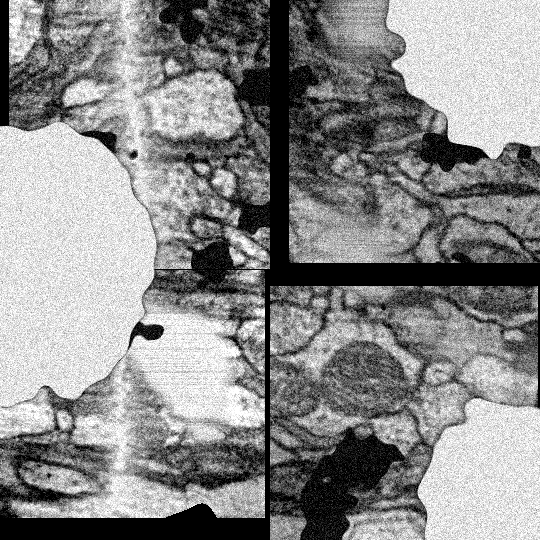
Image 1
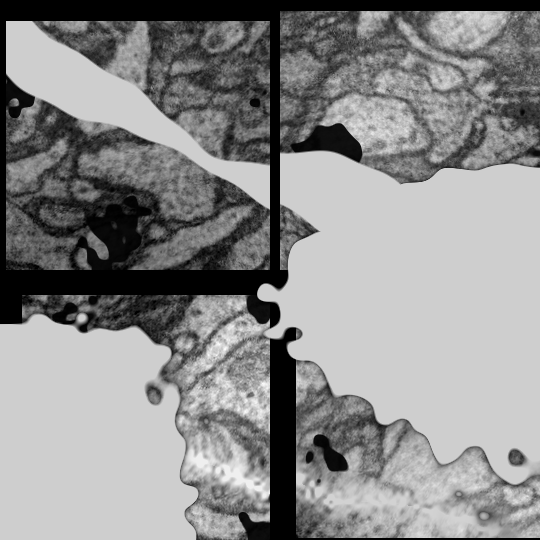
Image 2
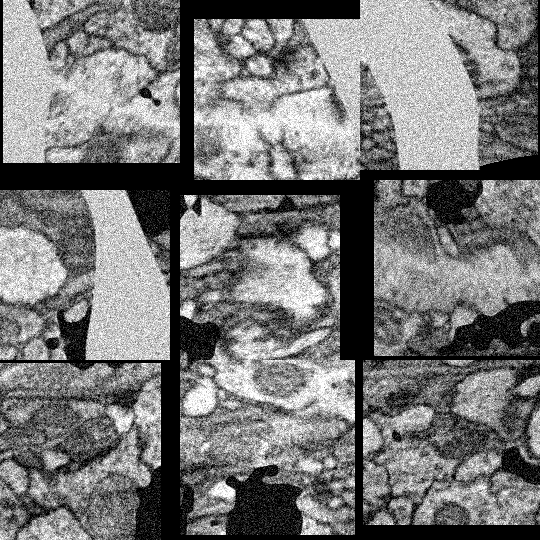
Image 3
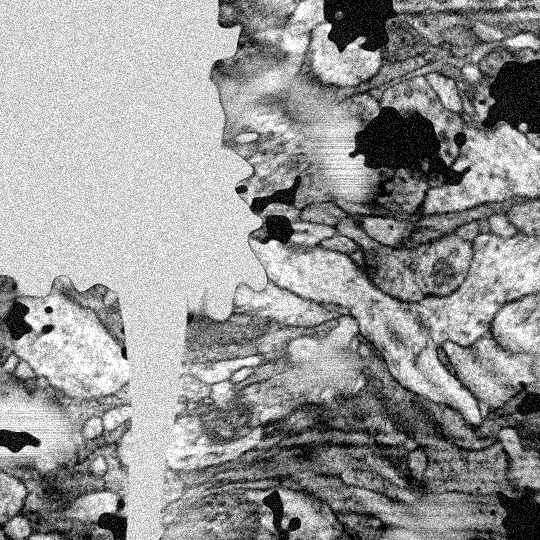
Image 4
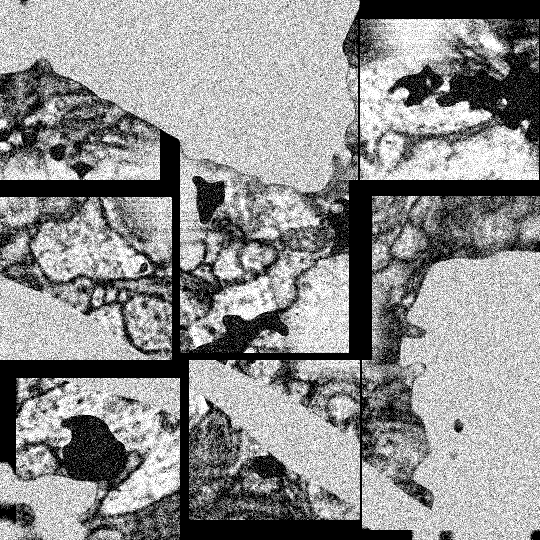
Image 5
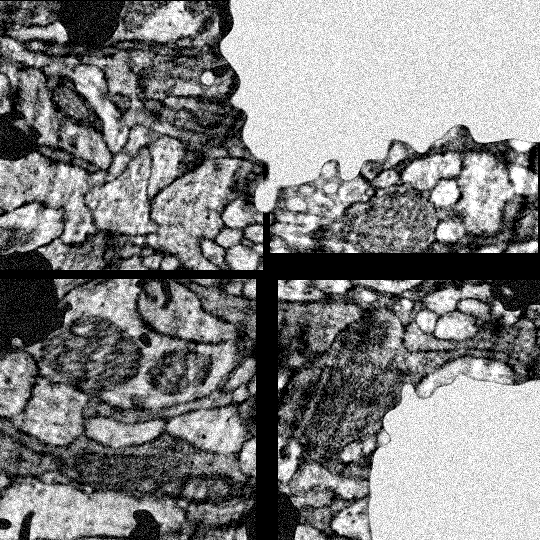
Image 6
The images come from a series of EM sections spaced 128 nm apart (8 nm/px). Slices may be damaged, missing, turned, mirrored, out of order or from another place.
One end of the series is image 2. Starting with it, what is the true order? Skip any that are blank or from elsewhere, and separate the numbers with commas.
2, 1, 6, 5, 4, 3

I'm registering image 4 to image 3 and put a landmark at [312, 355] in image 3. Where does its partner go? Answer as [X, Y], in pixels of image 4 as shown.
[236, 459]

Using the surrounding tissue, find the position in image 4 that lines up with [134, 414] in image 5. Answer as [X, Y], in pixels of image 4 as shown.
[443, 309]

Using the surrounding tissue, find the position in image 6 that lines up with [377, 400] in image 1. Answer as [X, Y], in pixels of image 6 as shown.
[70, 372]

